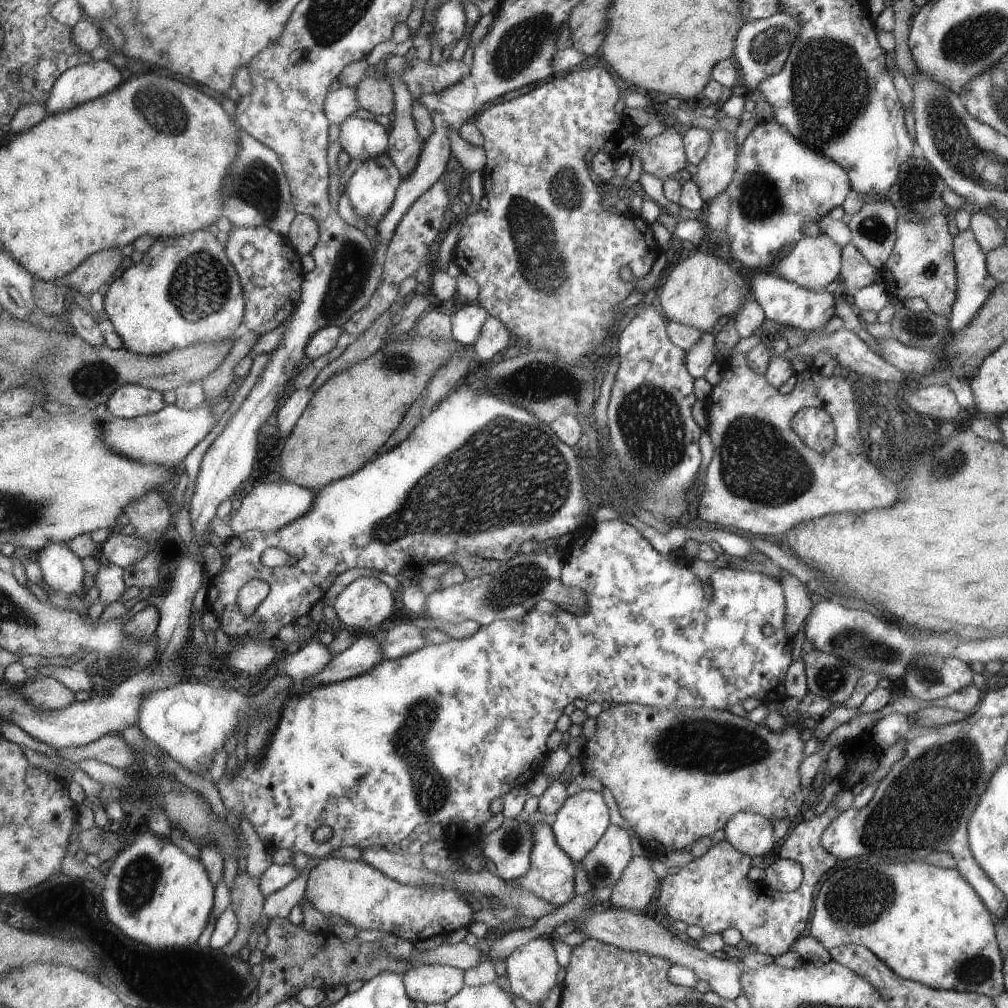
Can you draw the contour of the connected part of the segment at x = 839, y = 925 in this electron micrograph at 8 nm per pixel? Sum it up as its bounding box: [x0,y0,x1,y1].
[810,860,1006,996]

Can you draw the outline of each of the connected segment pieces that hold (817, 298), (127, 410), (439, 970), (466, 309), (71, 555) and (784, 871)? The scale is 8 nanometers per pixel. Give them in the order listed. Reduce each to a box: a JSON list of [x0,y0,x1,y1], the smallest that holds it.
[[745,269,836,332],[106,383,166,419],[402,964,465,1005],[450,302,490,345],[35,542,86,596],[762,857,802,892]]

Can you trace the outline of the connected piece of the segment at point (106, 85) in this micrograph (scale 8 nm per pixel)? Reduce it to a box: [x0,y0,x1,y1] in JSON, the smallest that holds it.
[47,59,124,114]

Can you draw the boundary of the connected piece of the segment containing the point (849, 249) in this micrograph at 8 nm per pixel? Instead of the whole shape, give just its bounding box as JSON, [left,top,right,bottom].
[839,242,880,293]

